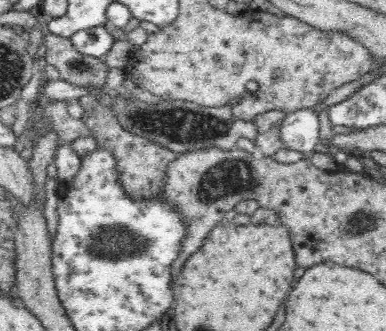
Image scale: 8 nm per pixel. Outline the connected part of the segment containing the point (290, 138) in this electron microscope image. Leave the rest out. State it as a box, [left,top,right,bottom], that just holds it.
[279,107,319,156]

